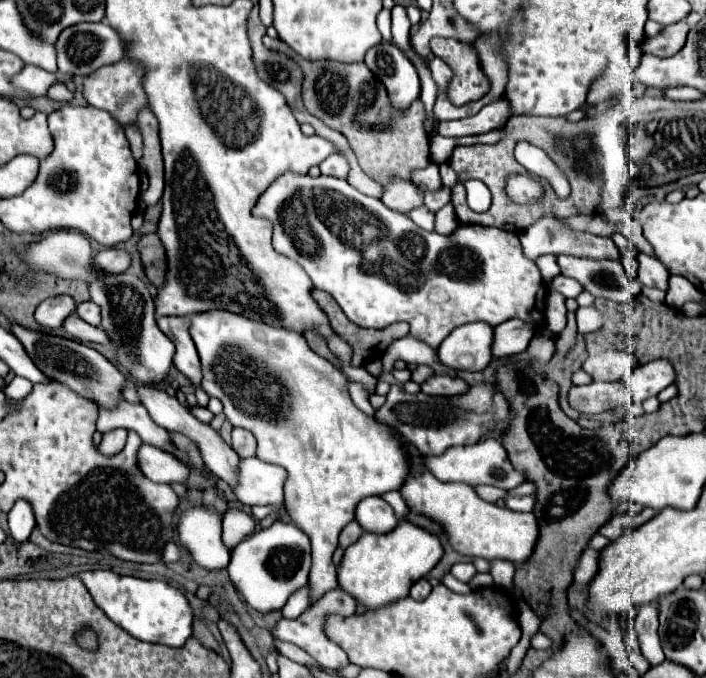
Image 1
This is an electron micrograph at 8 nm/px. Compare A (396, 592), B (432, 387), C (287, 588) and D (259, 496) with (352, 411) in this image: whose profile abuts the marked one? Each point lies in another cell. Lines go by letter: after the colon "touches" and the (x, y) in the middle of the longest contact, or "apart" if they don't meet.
A: touches (336, 576)
B: apart
C: touches (310, 547)
D: touches (279, 466)

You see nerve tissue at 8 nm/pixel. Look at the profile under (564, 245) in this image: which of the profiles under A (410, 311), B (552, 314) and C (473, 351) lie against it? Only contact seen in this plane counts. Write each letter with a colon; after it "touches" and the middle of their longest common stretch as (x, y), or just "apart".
A: touches (523, 249)
B: apart
C: apart

